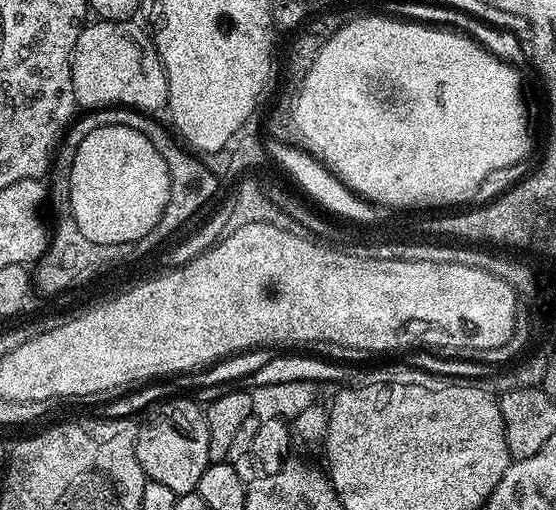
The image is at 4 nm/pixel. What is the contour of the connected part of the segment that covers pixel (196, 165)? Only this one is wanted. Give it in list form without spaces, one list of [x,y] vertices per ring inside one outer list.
[[[121,106],[87,111],[85,114],[79,115],[69,125],[64,136],[64,144],[66,140],[67,149],[76,149],[80,146],[80,142],[84,142],[84,138],[88,138],[88,134],[92,134],[92,130],[100,130],[100,126],[116,126],[116,122],[124,122],[124,126],[128,126],[132,130],[140,130],[140,134],[144,134],[144,138],[148,138],[148,142],[152,142],[152,146],[156,146],[156,150],[160,150],[160,154],[168,166],[170,197],[166,203],[166,209],[163,210],[158,221],[162,224],[162,232],[168,232],[171,236],[174,236],[179,231],[178,227],[185,220],[192,219],[217,194],[220,180],[219,177],[214,176],[211,170],[208,170],[205,159],[199,158],[193,151],[187,150],[175,139],[171,129],[165,123],[163,123],[164,125],[159,124],[159,121],[150,114],[148,114],[148,122],[146,122],[146,115],[147,113]]]

